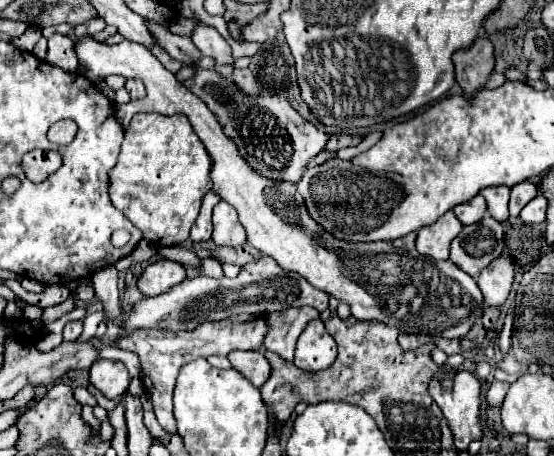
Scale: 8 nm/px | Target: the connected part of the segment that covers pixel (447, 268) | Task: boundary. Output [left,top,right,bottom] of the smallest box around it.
[76,37,484,339]

